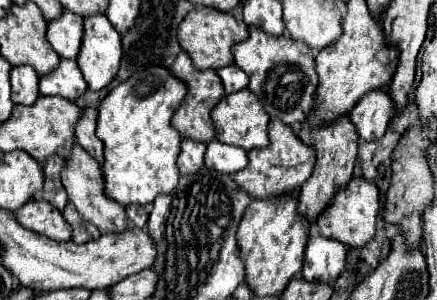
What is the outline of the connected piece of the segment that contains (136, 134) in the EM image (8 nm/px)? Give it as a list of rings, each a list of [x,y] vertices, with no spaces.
[[[153,68],[151,72],[139,72],[119,86],[115,86],[99,104],[97,116],[97,138],[103,142],[103,180],[105,180],[105,196],[117,200],[119,204],[151,204],[155,196],[171,192],[179,180],[177,172],[177,156],[181,148],[181,136],[171,126],[171,116],[175,108],[183,100],[183,82],[175,80],[167,68]]]

